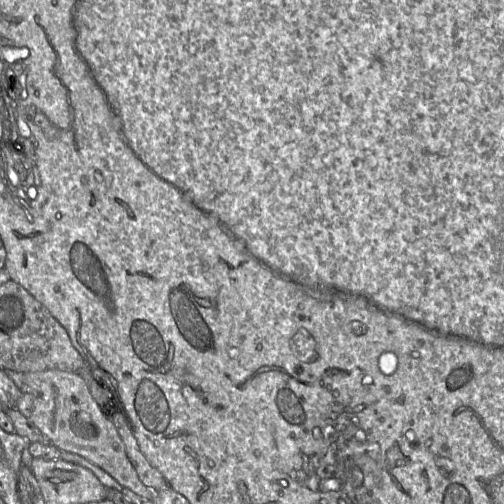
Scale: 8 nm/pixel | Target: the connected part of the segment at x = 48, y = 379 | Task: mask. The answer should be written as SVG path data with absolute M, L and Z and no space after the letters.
M45 370L13 374L20 388L34 396L34 408L30 421L60 451L77 454L100 467L123 488L157 503L157 491L145 486L127 456L123 440L113 422L90 394L86 382L78 372Z

